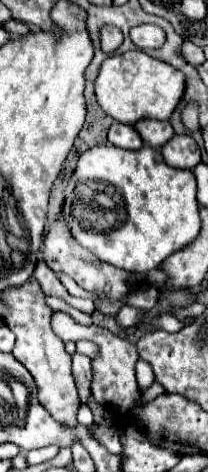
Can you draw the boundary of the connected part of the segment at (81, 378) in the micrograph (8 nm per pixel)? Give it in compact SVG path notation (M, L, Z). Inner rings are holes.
M74 353L72 355L72 373L74 373L78 393L80 393L80 401L86 403L86 399L90 395L90 383L92 383L92 359L82 353Z

